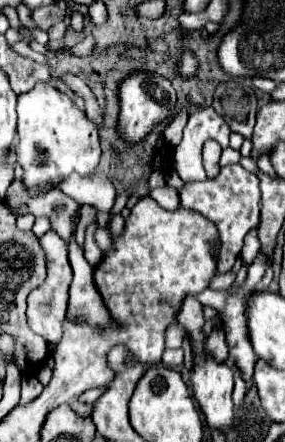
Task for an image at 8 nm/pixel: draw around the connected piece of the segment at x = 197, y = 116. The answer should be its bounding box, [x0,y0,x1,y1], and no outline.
[175,108,231,182]

